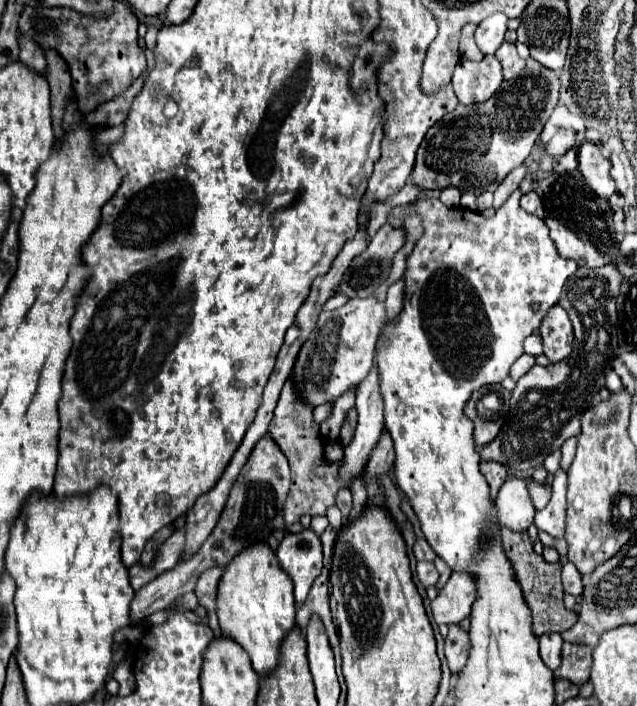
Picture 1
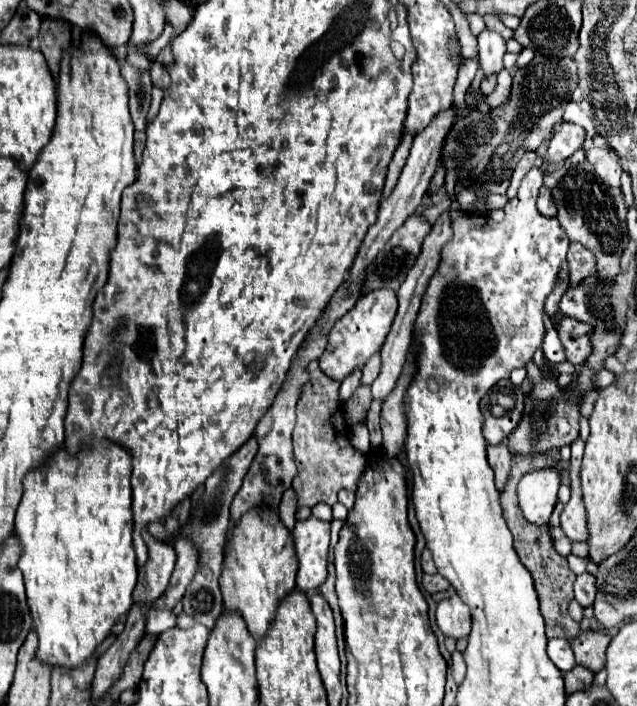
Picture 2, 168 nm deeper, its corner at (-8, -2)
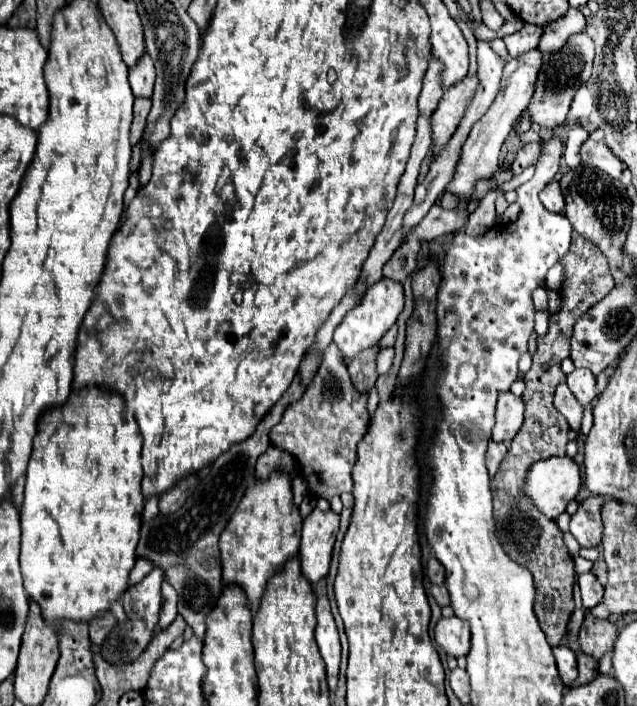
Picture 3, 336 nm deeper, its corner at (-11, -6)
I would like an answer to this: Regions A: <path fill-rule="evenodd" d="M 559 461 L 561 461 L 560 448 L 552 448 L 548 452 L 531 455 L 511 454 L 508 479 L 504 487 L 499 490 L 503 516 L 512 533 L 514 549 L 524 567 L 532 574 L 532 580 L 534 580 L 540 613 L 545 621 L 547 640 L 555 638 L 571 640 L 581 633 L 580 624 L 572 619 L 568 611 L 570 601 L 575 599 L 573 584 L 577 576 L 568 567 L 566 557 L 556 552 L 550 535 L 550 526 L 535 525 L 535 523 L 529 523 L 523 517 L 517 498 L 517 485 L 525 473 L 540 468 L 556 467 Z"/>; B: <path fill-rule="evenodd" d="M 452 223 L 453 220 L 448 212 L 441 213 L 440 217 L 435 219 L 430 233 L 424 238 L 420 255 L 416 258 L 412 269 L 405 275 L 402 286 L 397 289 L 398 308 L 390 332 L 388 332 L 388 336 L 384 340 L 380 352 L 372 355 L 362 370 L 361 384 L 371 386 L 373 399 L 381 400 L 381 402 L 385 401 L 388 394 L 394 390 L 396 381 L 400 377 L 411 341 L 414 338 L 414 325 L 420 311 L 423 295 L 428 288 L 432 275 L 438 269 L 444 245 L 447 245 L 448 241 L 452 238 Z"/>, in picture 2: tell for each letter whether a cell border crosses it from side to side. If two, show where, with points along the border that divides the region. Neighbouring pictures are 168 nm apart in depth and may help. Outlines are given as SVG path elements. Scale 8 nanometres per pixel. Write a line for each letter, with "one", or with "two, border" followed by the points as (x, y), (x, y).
A: one
B: two, border (379, 353), (381, 366), (371, 385)

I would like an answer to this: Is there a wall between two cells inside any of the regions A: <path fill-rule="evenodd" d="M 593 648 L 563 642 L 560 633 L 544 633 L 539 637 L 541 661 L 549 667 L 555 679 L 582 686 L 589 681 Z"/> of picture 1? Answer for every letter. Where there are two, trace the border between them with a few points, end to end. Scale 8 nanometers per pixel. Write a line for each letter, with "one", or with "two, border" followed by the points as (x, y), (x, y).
A: two, border (563, 642), (560, 649), (560, 663), (553, 671)

